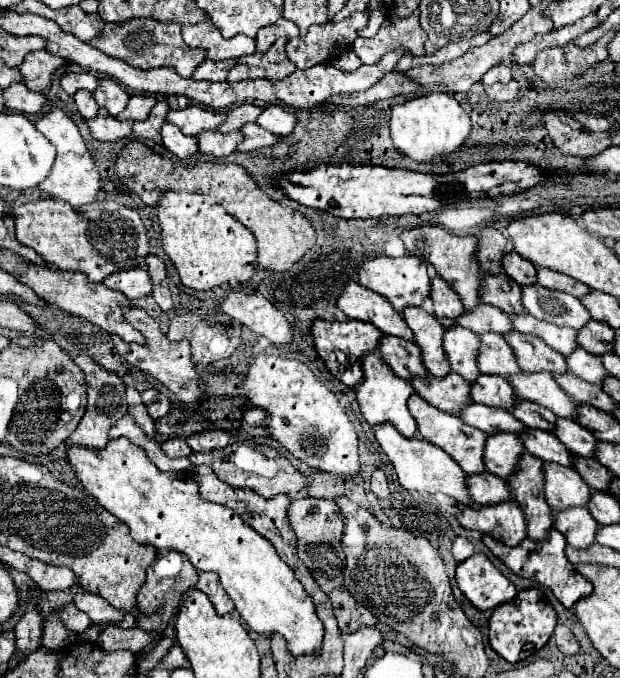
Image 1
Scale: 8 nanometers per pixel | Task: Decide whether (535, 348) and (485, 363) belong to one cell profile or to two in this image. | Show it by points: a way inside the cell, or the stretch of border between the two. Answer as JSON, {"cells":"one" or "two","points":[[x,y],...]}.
{"cells":"two","points":[[503,336],[503,338],[508,342],[508,345],[512,348],[513,354],[516,358],[516,363],[518,363],[521,372]]}

